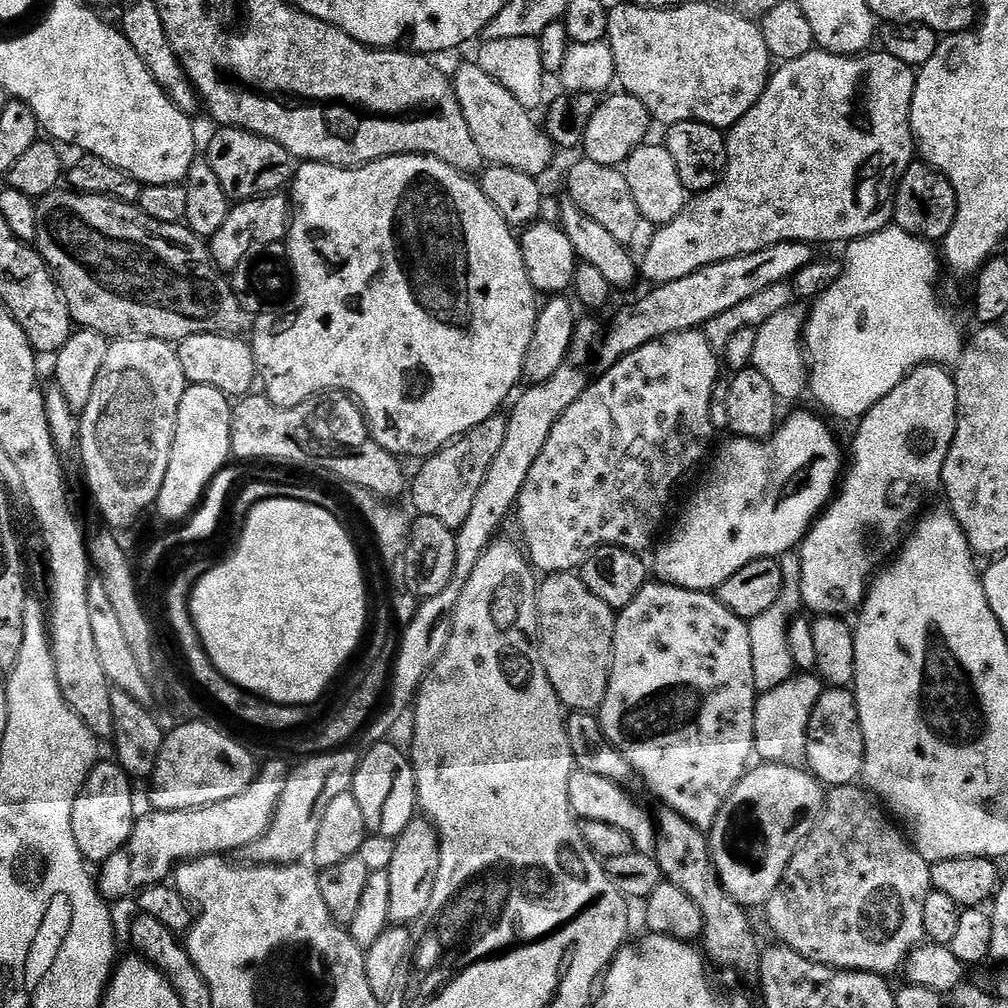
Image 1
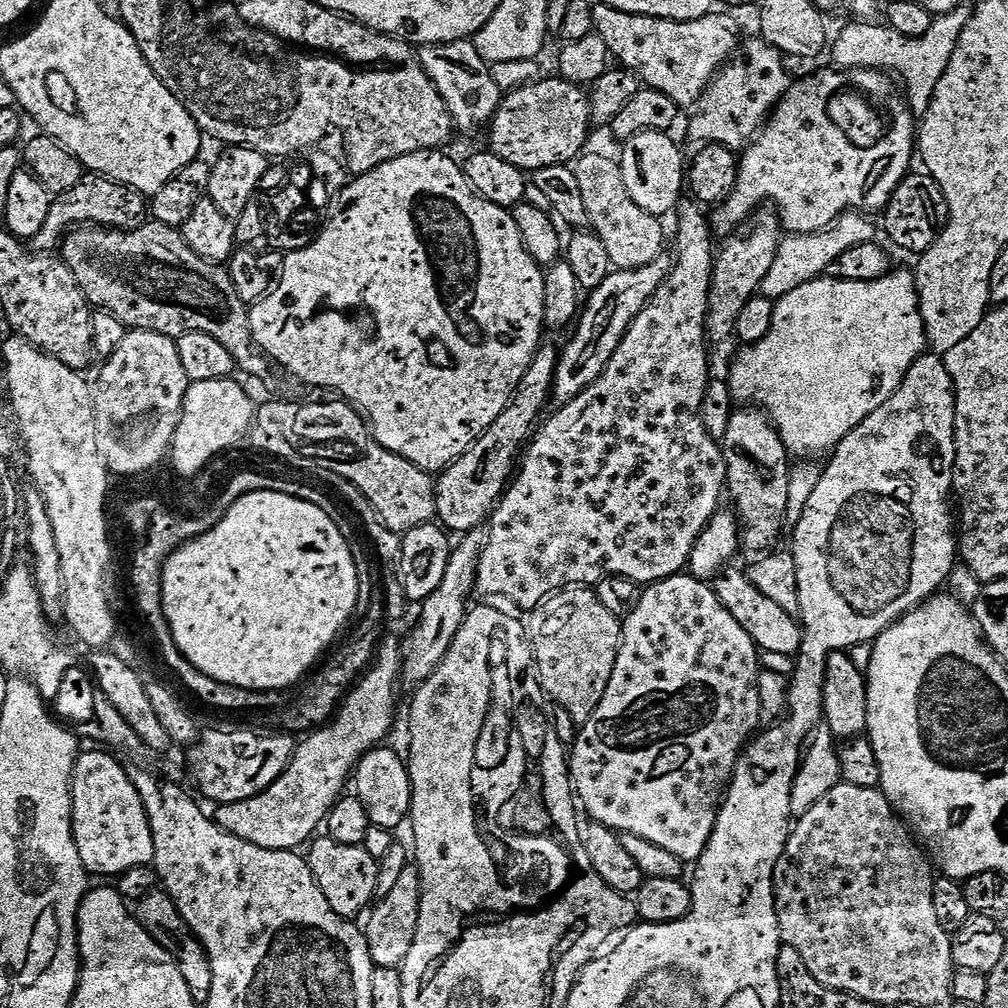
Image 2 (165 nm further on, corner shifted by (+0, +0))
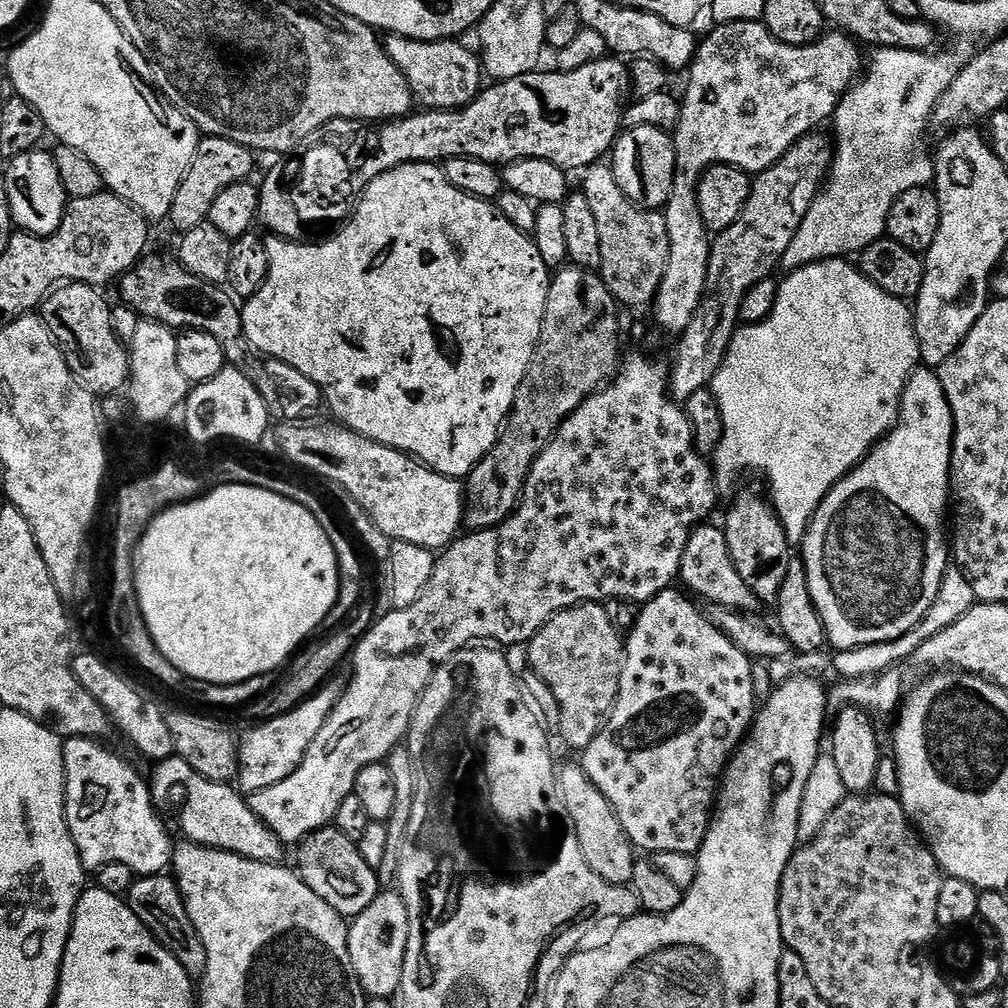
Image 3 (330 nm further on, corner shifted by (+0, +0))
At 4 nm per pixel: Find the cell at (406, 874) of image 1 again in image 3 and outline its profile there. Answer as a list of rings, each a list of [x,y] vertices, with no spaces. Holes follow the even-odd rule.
[[[382,890],[362,910],[362,914],[351,917],[348,925],[348,949],[350,950],[350,962],[354,966],[356,976],[364,987],[365,993],[372,998],[392,998],[400,991],[402,982],[402,966],[406,962],[406,938],[410,934],[410,918],[406,914],[406,902],[401,898],[399,891]]]

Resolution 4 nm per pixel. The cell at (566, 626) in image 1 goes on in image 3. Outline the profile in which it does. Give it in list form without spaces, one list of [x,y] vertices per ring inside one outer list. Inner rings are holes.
[[[600,602],[576,604],[573,608],[553,612],[552,617],[526,645],[528,664],[536,671],[533,672],[535,679],[546,682],[546,686],[550,686],[550,691],[554,693],[554,698],[558,698],[560,711],[558,735],[576,750],[583,750],[586,746],[590,746],[590,742],[594,742],[597,730],[604,725],[609,712],[612,711],[624,665],[624,646],[622,634],[610,623],[610,618],[606,618],[606,610]]]

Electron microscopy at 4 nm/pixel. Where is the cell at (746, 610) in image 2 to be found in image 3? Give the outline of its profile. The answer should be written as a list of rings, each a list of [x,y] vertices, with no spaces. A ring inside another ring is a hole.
[[[705,522],[698,528],[693,528],[690,538],[686,542],[686,550],[682,554],[680,563],[679,583],[693,597],[701,601],[708,600],[709,605],[717,604],[735,612],[755,613],[761,607],[760,599],[742,582],[742,574],[734,570],[734,558],[730,558],[730,546],[726,546],[726,534],[723,527]]]

